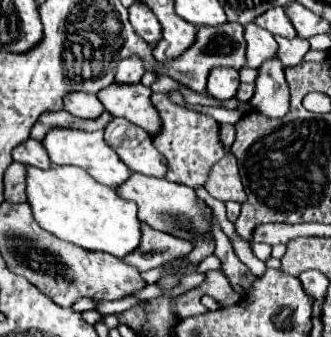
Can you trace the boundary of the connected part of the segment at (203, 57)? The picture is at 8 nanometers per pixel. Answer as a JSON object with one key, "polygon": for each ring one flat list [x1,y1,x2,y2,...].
{"polygon":[[226,23,226,25,218,25,218,27,198,29,196,43,190,47,190,51,186,51,182,57,178,57,178,61,172,61,172,65,160,65,158,63,158,71,168,73,170,77,188,85,194,91,204,91,208,75,214,67,230,67,230,69,240,71,244,65,246,65,244,27,236,25,236,23]]}

